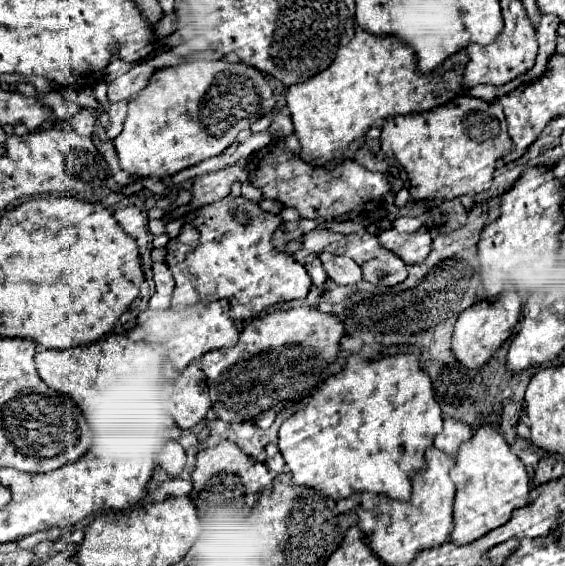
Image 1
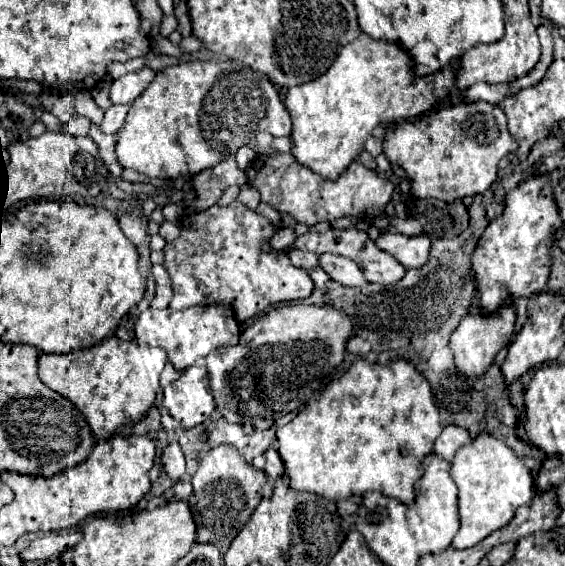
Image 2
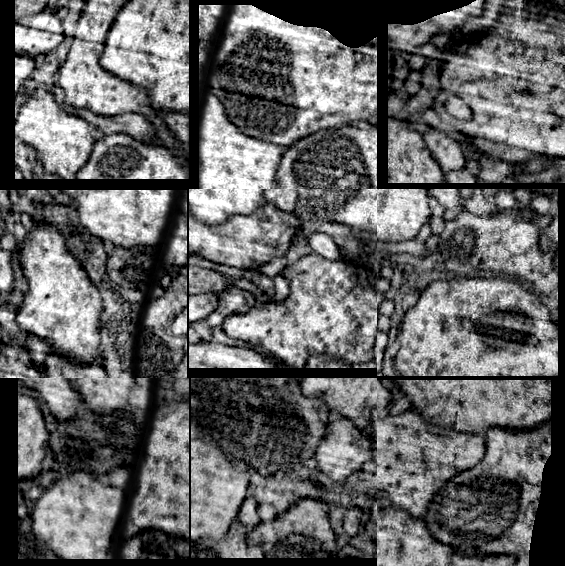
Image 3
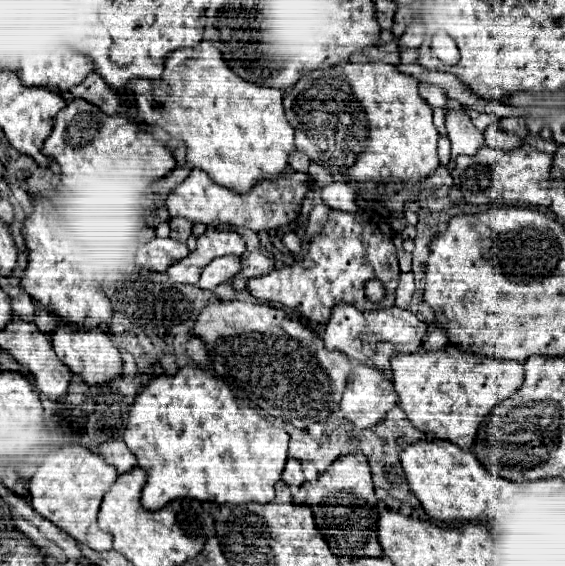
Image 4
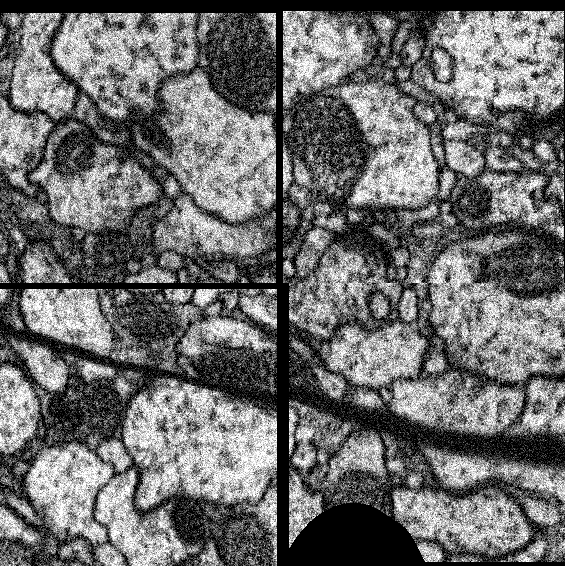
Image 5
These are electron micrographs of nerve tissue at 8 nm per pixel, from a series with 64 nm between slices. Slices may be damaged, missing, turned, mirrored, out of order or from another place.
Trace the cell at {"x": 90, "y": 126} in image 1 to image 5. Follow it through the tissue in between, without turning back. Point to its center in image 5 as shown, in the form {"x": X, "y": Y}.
{"x": 498, "y": 159}

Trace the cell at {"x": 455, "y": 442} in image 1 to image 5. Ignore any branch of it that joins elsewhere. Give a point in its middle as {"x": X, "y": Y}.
{"x": 112, "y": 451}

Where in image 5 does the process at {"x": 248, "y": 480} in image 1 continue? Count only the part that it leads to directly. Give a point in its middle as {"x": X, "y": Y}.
{"x": 357, "y": 491}

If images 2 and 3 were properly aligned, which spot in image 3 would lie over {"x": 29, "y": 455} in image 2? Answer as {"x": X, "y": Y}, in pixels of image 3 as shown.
{"x": 489, "y": 533}

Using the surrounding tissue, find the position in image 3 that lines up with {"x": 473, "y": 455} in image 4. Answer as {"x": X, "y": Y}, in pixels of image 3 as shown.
{"x": 425, "y": 527}

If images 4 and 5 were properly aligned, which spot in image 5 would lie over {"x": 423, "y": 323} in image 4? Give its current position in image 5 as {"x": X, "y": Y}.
{"x": 426, "y": 339}

